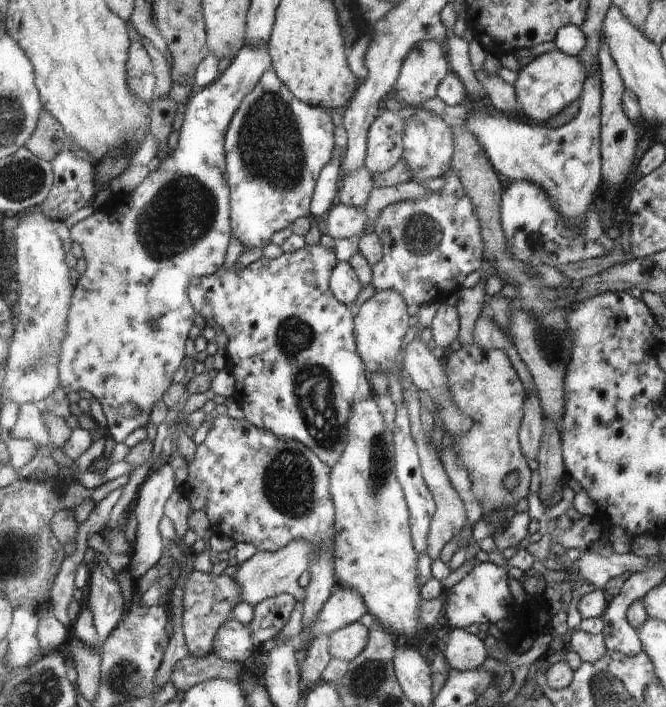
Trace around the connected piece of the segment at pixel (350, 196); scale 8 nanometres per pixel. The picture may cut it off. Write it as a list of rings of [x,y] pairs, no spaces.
[[[362,166],[360,170],[356,170],[354,174],[342,176],[340,180],[337,202],[346,204],[346,206],[354,206],[354,208],[362,208],[369,200],[370,191],[373,190],[372,173]]]

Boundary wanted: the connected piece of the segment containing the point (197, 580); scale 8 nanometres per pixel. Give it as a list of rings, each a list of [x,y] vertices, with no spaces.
[[[194,571],[186,590],[186,612],[184,630],[190,654],[195,657],[208,657],[215,652],[218,631],[233,619],[236,605],[242,601],[240,586],[236,577],[221,573]]]

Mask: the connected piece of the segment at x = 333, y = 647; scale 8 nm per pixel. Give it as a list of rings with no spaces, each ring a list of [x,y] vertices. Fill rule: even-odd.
[[[360,621],[353,622],[329,634],[328,652],[349,663],[364,650],[368,638],[368,629]]]

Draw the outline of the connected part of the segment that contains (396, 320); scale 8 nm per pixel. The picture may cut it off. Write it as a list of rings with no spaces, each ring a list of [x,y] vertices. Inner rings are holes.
[[[380,290],[359,306],[354,315],[354,340],[357,342],[358,356],[364,361],[368,375],[384,374],[388,380],[388,390],[392,402],[403,402],[402,372],[398,366],[398,352],[403,348],[406,331],[409,329],[410,316],[406,312],[408,305],[400,292]]]

